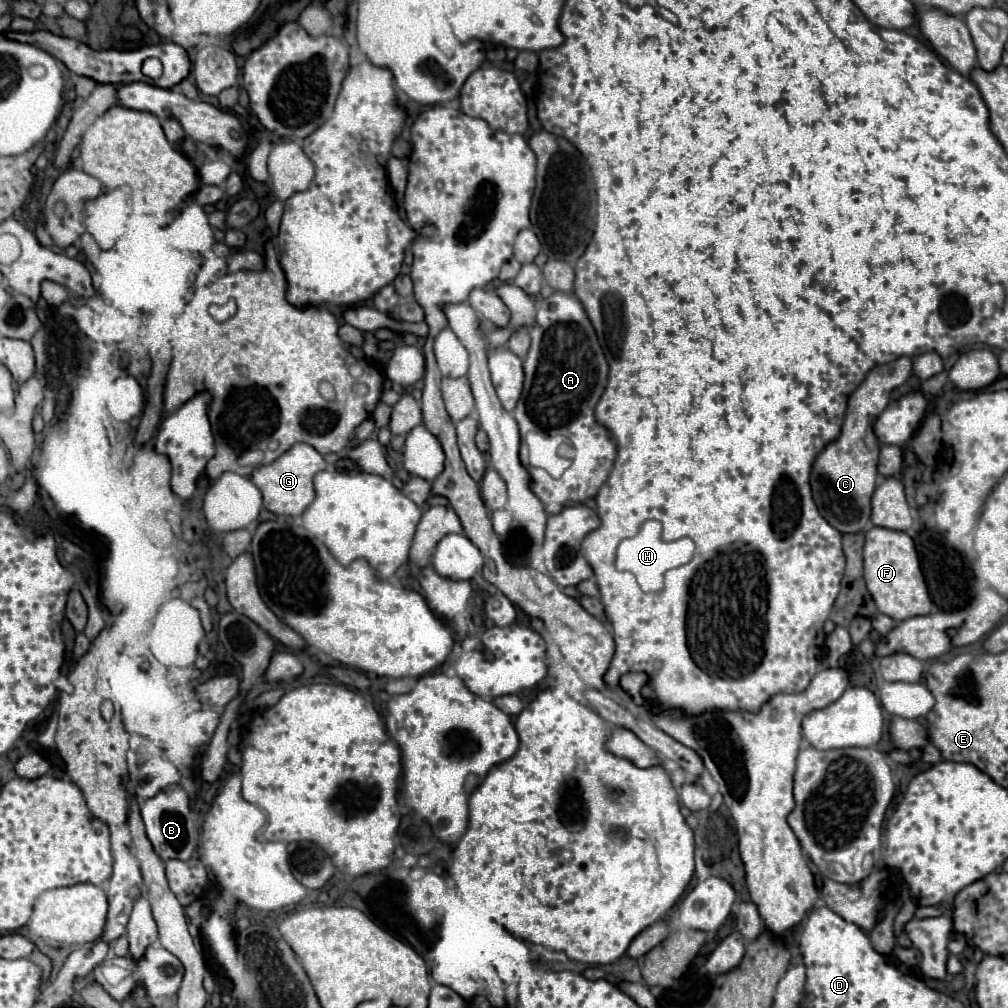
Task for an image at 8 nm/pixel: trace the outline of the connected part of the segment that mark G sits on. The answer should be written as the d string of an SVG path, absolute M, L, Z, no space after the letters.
M296 443L270 465L256 467L252 473L252 481L262 491L264 507L268 511L276 515L302 515L304 509L310 505L310 501L314 501L312 477L324 469L326 469L326 461L312 445Z

